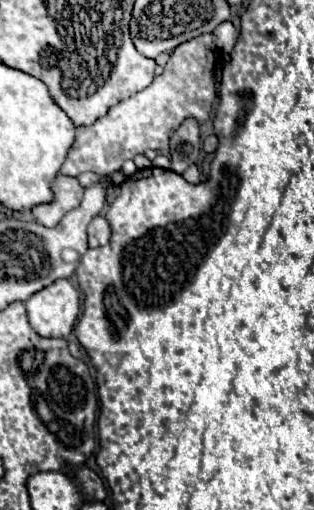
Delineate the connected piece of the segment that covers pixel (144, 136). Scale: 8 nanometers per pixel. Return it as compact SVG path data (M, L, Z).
M203 34L179 44L165 64L163 74L157 76L151 86L119 102L117 106L111 106L109 112L95 120L91 126L77 128L75 142L59 172L65 176L79 176L81 172L89 170L95 174L109 174L113 170L121 170L125 160L143 154L147 148L167 152L169 138L183 122L183 118L195 116L199 122L209 118L209 110L215 98L215 60L217 48L213 34Z

